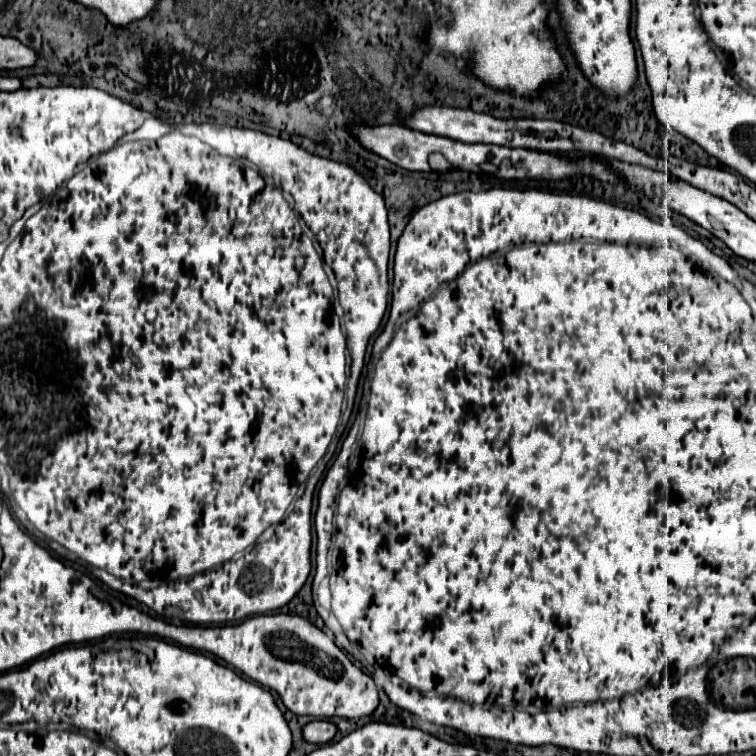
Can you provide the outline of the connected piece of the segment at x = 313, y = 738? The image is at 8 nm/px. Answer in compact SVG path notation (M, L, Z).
M314 720L302 728L302 736L310 744L326 744L334 738L336 726L328 720Z

